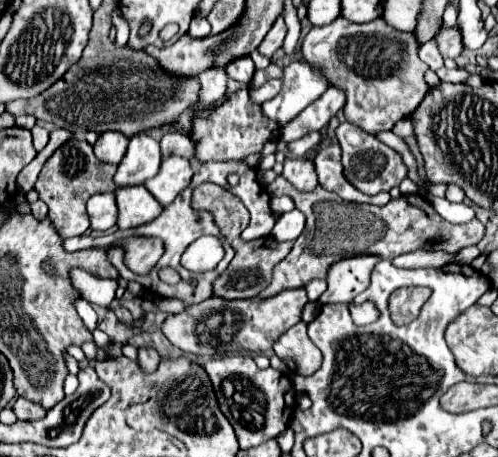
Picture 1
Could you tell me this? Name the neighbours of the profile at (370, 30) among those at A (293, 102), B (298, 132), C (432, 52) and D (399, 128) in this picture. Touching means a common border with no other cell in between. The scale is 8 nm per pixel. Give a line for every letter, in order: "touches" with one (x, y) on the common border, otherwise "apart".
A: touches (317, 67)
B: touches (344, 94)
C: touches (422, 59)
D: touches (396, 122)

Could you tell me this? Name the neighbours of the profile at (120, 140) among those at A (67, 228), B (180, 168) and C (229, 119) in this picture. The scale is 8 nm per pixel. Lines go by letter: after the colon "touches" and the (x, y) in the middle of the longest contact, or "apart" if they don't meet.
A: touches (100, 159)
B: apart
C: apart

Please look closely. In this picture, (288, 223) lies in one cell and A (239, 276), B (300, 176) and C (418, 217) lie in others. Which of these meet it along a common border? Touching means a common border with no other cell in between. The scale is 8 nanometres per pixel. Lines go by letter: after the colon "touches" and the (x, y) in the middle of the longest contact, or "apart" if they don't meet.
A: touches (280, 240)
B: apart
C: touches (304, 222)

